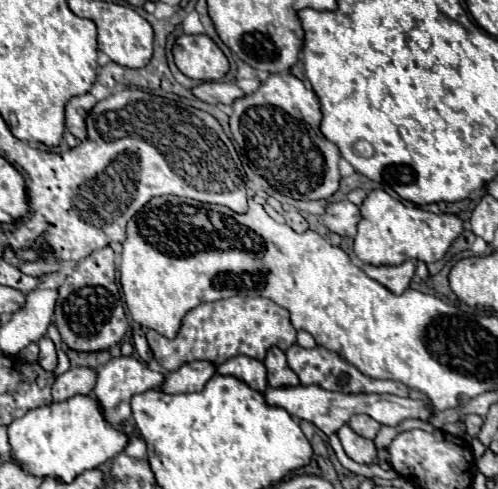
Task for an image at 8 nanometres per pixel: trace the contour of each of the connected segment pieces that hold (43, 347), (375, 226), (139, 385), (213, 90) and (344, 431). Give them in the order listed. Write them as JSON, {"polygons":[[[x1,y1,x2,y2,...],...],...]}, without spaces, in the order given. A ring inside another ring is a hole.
{"polygons":[[[43,336,39,342,39,364,45,368,45,370,55,370,57,366,57,350,55,350,55,344,51,342,51,338]],[[371,190,361,204,361,220,357,224,355,254,367,264,401,264,407,260,421,260,425,264,437,262,445,256,451,242,463,232,463,222,453,214,433,214,419,206,405,206,401,200,389,196,385,190]],[[119,356,119,358,111,358,109,364,105,364,103,368,99,368,99,380,93,388,93,396,103,404,103,414,107,416,109,424,115,424,128,434,135,433,135,425,130,420,132,416,130,400,133,394,145,392,145,390,153,390,159,388,165,382,165,374,151,370,145,362,141,362,135,356]],[[201,82,199,86,191,88,191,92,195,98,209,102,209,104,217,104,217,102,233,104,235,98,243,96,241,88,237,88,235,84,227,84,227,82]],[[345,424,337,432,337,436,339,436,339,440,341,440,341,444,343,444,343,448,345,448,349,458,353,458,359,464,371,464,371,462,375,462,377,450,373,446,373,440,355,434,349,424]]]}

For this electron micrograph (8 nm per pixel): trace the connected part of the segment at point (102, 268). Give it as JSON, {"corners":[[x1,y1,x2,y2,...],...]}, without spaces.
{"corners":[[109,246,91,252,75,266,73,274,63,280,55,304,55,324,61,332,61,338,73,350,97,352,109,350,121,342,127,330,127,318,117,288,115,254]]}

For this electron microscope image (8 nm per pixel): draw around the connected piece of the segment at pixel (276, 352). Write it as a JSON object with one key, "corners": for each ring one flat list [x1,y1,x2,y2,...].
{"corners":[[271,348,267,352,265,366,267,366,267,380,269,380,271,388,295,388,295,386,299,386,299,378,287,366,285,354,279,348]]}

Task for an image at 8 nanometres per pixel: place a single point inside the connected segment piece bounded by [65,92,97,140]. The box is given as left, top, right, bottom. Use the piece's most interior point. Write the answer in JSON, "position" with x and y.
{"position":[77,107]}

